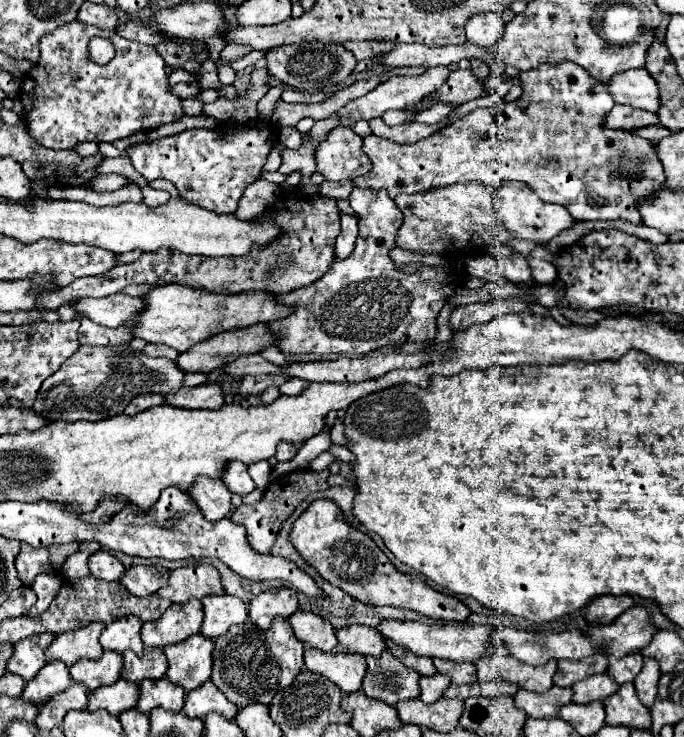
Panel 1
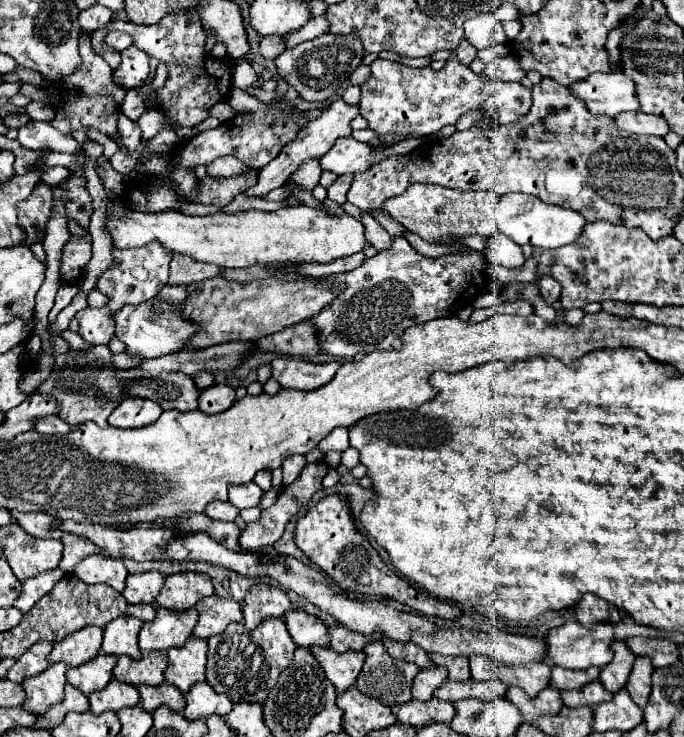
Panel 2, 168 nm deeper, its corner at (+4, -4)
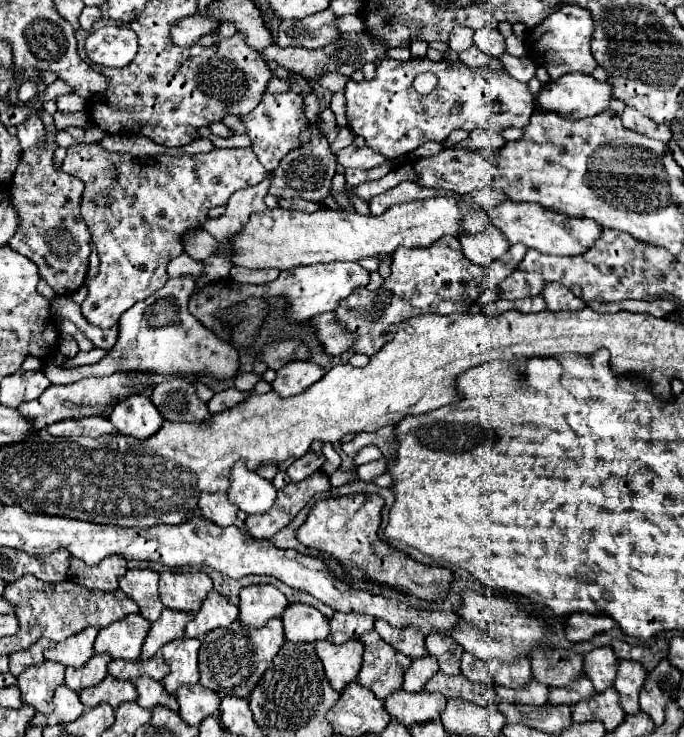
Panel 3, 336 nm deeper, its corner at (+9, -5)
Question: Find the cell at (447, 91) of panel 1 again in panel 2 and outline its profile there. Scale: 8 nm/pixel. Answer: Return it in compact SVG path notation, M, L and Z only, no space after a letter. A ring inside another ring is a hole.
M451 56L439 72L429 66L427 68L409 68L399 62L377 58L371 64L369 80L365 84L361 84L361 100L359 100L357 108L359 108L359 114L367 120L369 128L377 132L379 142L383 146L393 146L399 140L431 136L447 124L457 124L457 120L469 110L481 110L491 122L501 122L501 124L517 122L531 108L531 90L525 88L521 82L503 82L503 80L491 78L487 74L479 76L473 70L469 70L469 66L461 64L457 60L457 56Z

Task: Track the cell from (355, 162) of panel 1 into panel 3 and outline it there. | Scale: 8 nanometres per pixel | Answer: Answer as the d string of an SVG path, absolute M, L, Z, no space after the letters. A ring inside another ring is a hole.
M348 145L336 153L336 163L342 167L356 167L356 169L372 169L380 163L384 163L386 157L380 153L374 153L368 147L356 147Z

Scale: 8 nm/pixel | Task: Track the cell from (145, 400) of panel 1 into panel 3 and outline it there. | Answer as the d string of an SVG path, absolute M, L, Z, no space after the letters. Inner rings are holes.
M132 395L116 403L108 419L120 433L136 439L150 437L164 421L148 395Z

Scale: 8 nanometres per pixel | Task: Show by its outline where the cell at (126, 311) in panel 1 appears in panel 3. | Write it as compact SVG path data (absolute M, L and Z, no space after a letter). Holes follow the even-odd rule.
M192 277L168 279L162 289L138 301L132 309L122 313L118 321L118 341L114 349L98 363L62 369L54 365L44 365L44 373L52 383L72 383L84 377L106 377L118 371L162 371L174 375L208 373L214 379L234 377L238 371L238 351L230 343L222 343L210 329L198 323L188 311L188 299L196 283Z

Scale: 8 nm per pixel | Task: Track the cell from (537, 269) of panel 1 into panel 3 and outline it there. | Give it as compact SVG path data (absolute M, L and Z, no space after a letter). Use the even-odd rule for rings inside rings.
M546 283L540 297L546 301L548 311L578 311L586 303L570 293L562 283Z

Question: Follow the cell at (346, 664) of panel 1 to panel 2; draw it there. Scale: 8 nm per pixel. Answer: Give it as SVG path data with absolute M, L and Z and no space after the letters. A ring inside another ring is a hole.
M311 648L311 652L339 692L345 692L355 684L365 662L363 652L335 652L333 648Z

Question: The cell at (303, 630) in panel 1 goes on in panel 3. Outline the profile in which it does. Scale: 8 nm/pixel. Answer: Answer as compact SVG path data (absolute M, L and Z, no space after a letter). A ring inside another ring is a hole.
M288 605L282 615L282 623L286 639L292 643L314 643L328 639L328 619L310 605Z

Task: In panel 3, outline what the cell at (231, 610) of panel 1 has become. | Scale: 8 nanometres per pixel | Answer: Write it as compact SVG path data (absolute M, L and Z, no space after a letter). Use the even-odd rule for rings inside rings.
M210 591L194 621L186 625L186 637L204 637L216 627L226 627L238 619L238 607L234 607L226 597Z

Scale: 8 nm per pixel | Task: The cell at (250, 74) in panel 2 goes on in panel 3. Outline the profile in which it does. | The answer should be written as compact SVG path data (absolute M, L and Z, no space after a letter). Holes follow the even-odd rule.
M280 93L280 95L262 95L258 107L246 115L240 115L240 121L246 127L246 135L250 137L250 149L256 153L258 161L266 171L274 171L282 157L298 147L298 133L306 127L306 115L302 107L302 95L296 93Z

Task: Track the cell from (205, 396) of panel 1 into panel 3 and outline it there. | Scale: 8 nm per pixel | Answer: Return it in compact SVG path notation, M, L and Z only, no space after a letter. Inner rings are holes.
M224 389L220 393L216 393L206 405L208 405L208 411L210 413L220 413L224 409L230 409L234 405L238 405L240 401L244 401L248 393L240 393L238 389Z

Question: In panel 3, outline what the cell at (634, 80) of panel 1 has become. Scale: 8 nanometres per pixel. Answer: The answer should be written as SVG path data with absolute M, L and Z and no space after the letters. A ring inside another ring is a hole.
M584 73L562 75L554 85L544 85L542 93L536 97L542 109L554 109L570 119L594 117L608 109L610 101L612 85Z

